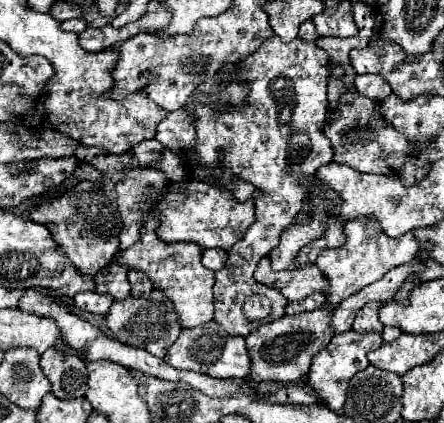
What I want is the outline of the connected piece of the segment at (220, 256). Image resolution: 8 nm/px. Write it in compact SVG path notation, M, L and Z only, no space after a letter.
M204 249L202 255L202 265L210 271L220 271L228 263L228 251L224 249Z

